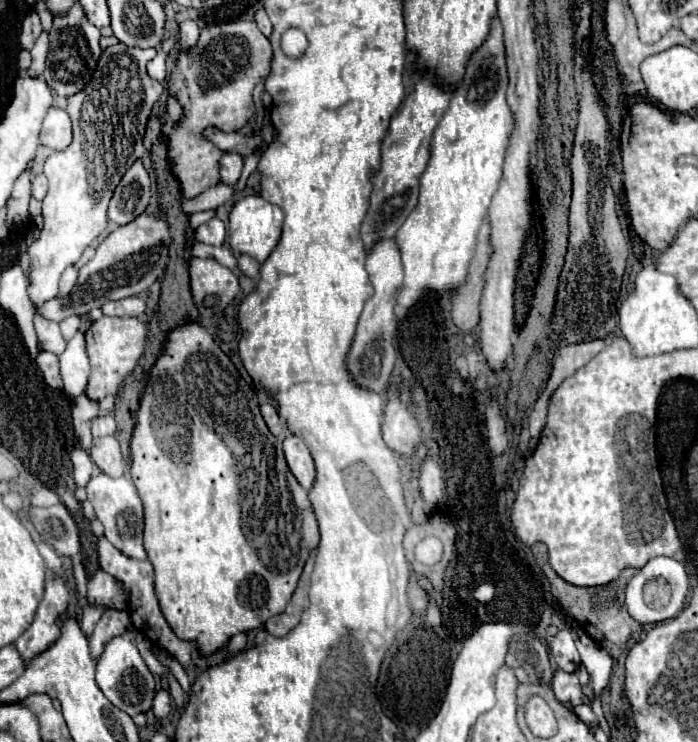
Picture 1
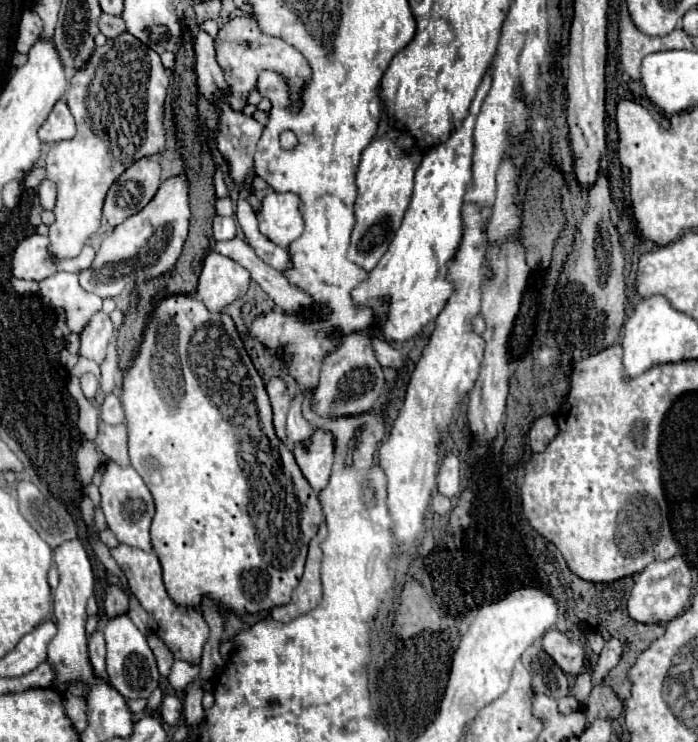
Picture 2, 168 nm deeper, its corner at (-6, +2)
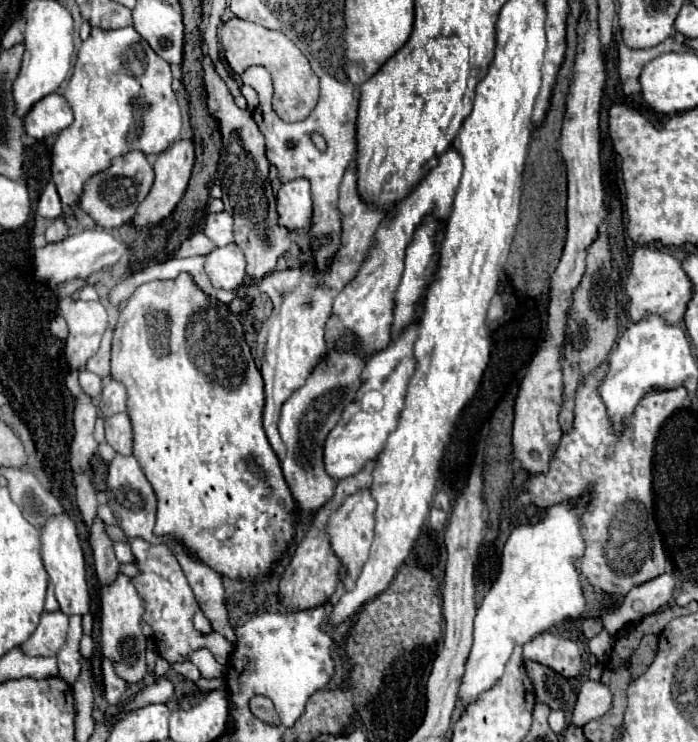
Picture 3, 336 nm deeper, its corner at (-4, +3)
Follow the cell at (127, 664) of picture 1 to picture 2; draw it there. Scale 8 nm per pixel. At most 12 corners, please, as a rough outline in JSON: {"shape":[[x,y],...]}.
{"shape":[[127,614],[103,628],[111,686],[149,698],[159,672]]}

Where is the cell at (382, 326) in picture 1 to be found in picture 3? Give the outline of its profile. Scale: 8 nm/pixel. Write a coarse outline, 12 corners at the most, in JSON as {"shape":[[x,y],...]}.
{"shape":[[329,351],[285,401],[283,475],[303,513],[333,497],[323,443],[365,361]]}

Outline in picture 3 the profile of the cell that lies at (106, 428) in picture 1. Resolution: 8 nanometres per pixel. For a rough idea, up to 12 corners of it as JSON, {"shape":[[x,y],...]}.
{"shape":[[107,381],[99,411],[111,417],[125,411],[127,393],[119,381]]}

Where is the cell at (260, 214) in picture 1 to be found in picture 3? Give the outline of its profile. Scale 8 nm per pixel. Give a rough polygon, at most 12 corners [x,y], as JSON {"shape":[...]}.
{"shape":[[307,179],[281,185],[279,225],[299,231],[311,219]]}

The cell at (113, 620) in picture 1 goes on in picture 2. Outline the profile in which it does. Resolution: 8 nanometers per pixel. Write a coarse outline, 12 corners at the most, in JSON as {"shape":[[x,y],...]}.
{"shape":[[117,584],[105,594],[107,616],[123,614],[129,606],[127,594]]}

